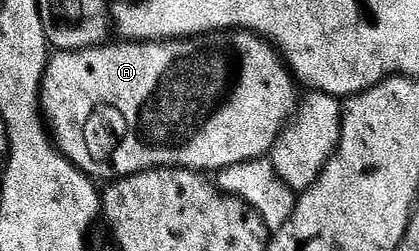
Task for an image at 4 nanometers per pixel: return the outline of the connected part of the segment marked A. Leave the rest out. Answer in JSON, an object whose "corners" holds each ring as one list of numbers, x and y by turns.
{"corners":[[242,27,217,33,217,38,193,37,191,40,121,41,121,46,97,44,78,50,60,50,49,57,44,68,44,79,40,82,40,109,42,117,54,139,57,150,71,160,83,174,93,180,128,178,141,170,157,168,187,168,197,172,212,172,223,166,235,168,242,162,251,162,271,151,276,137,284,129,290,112,298,105,298,83,275,46,262,44,259,34]]}

